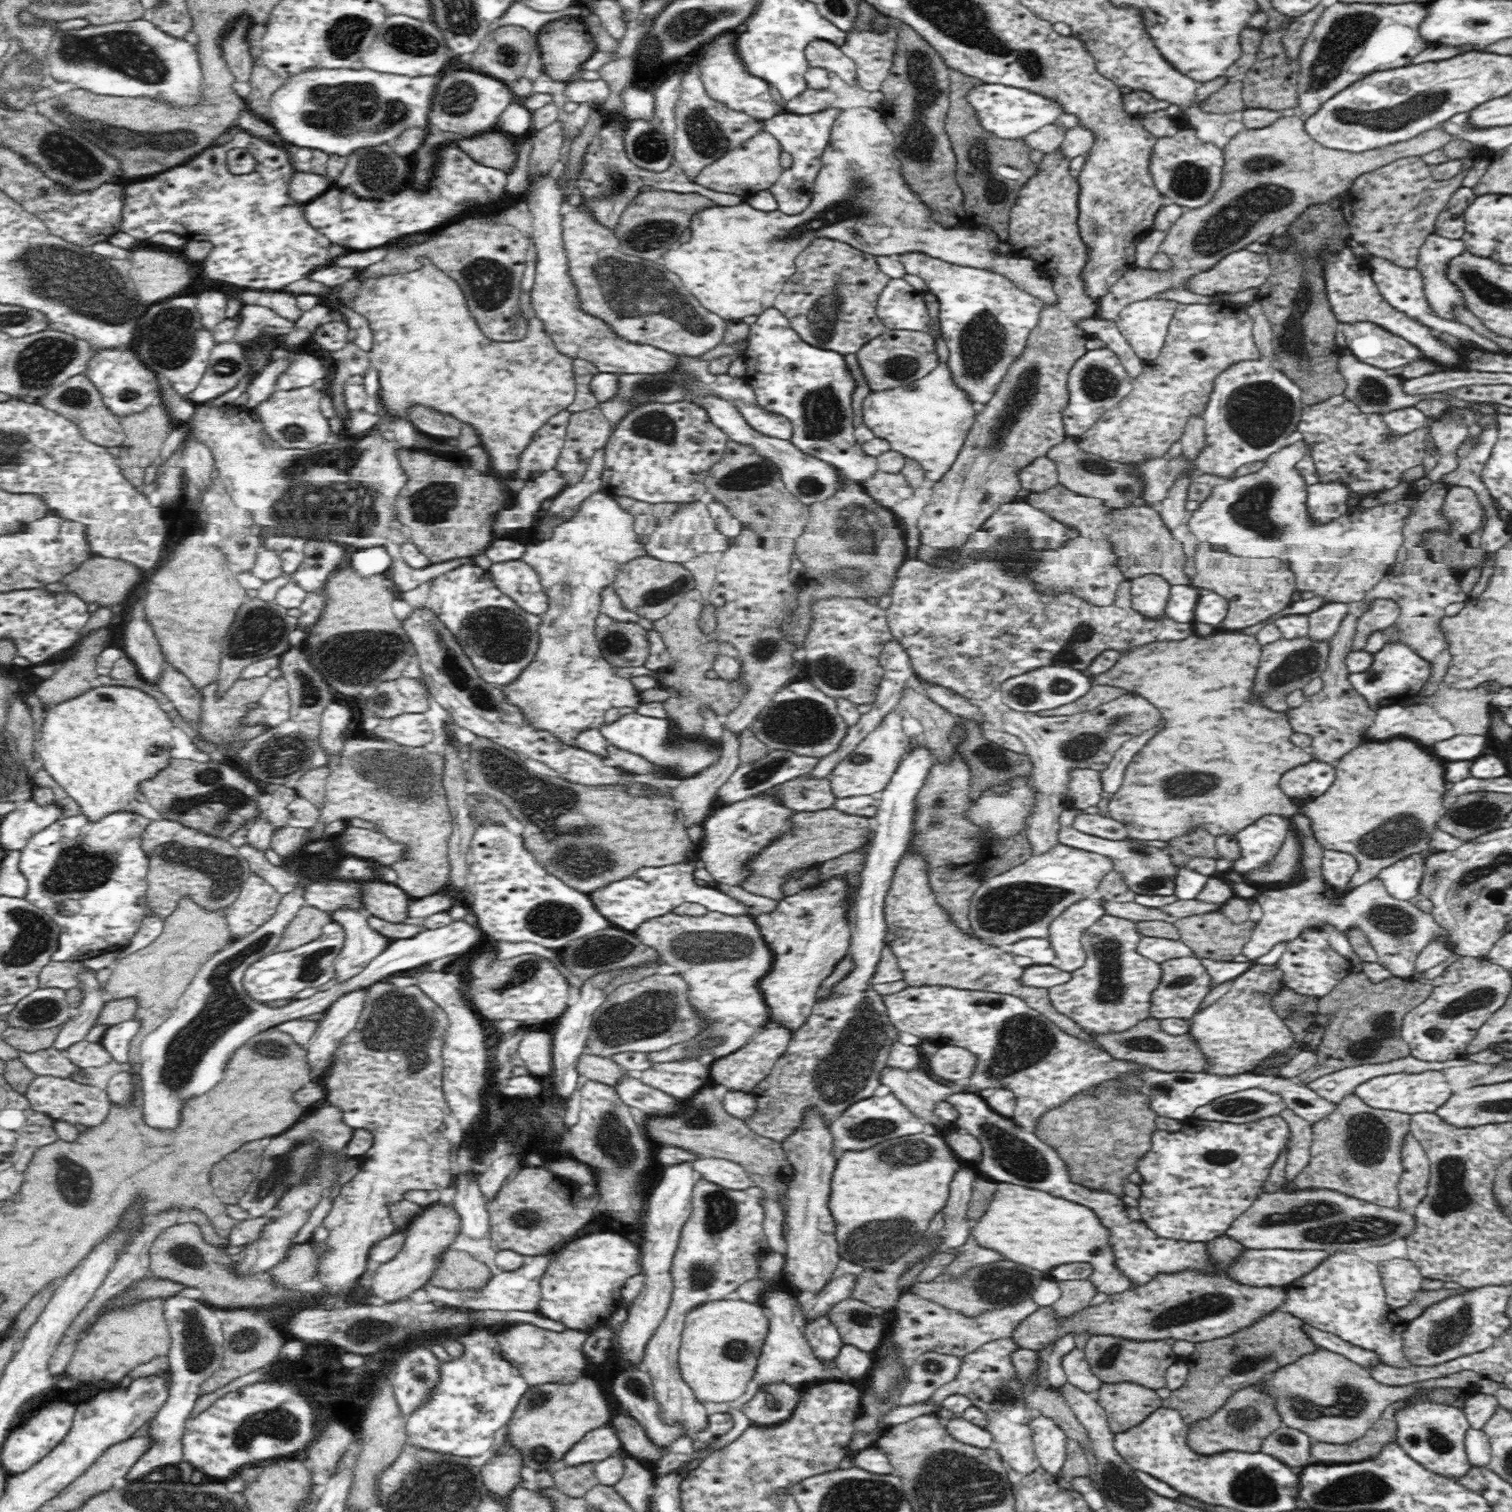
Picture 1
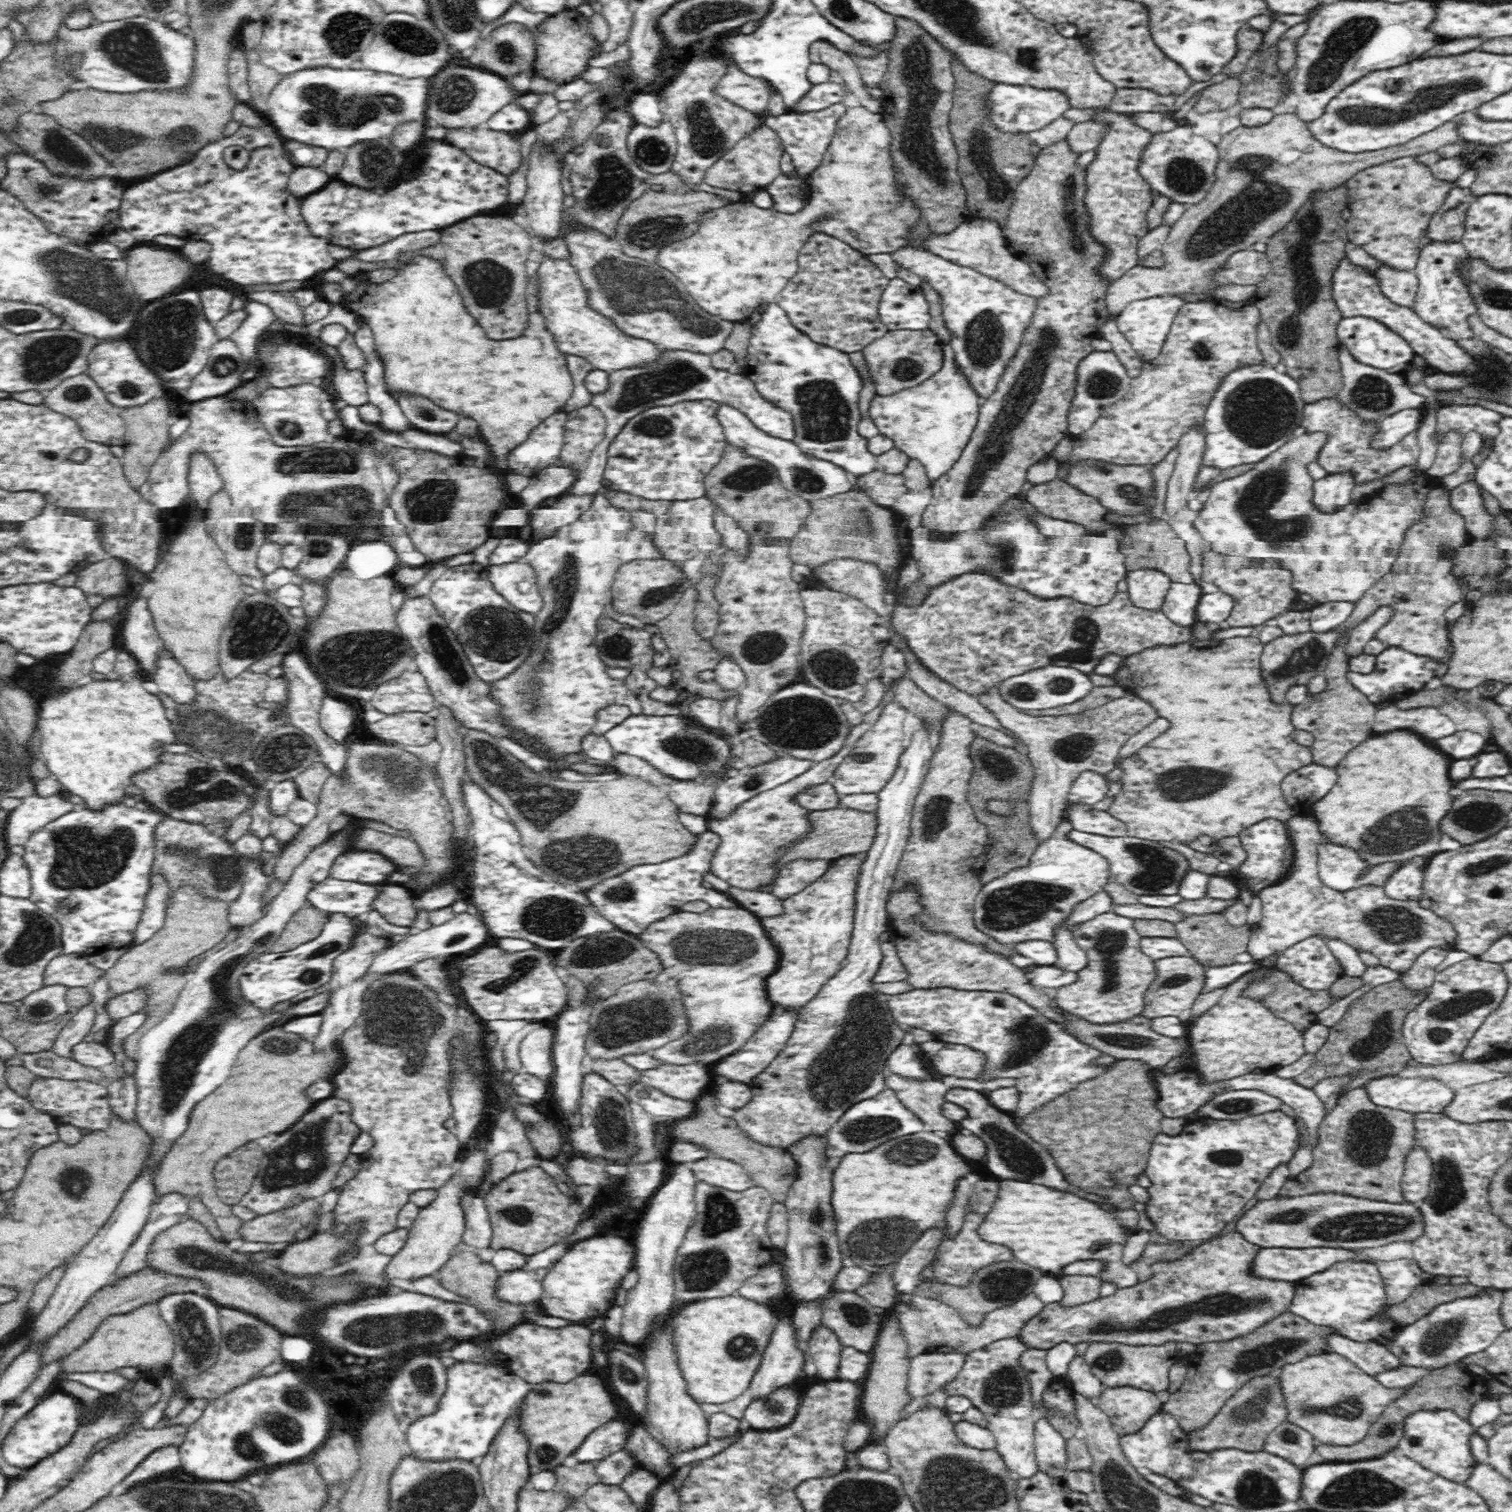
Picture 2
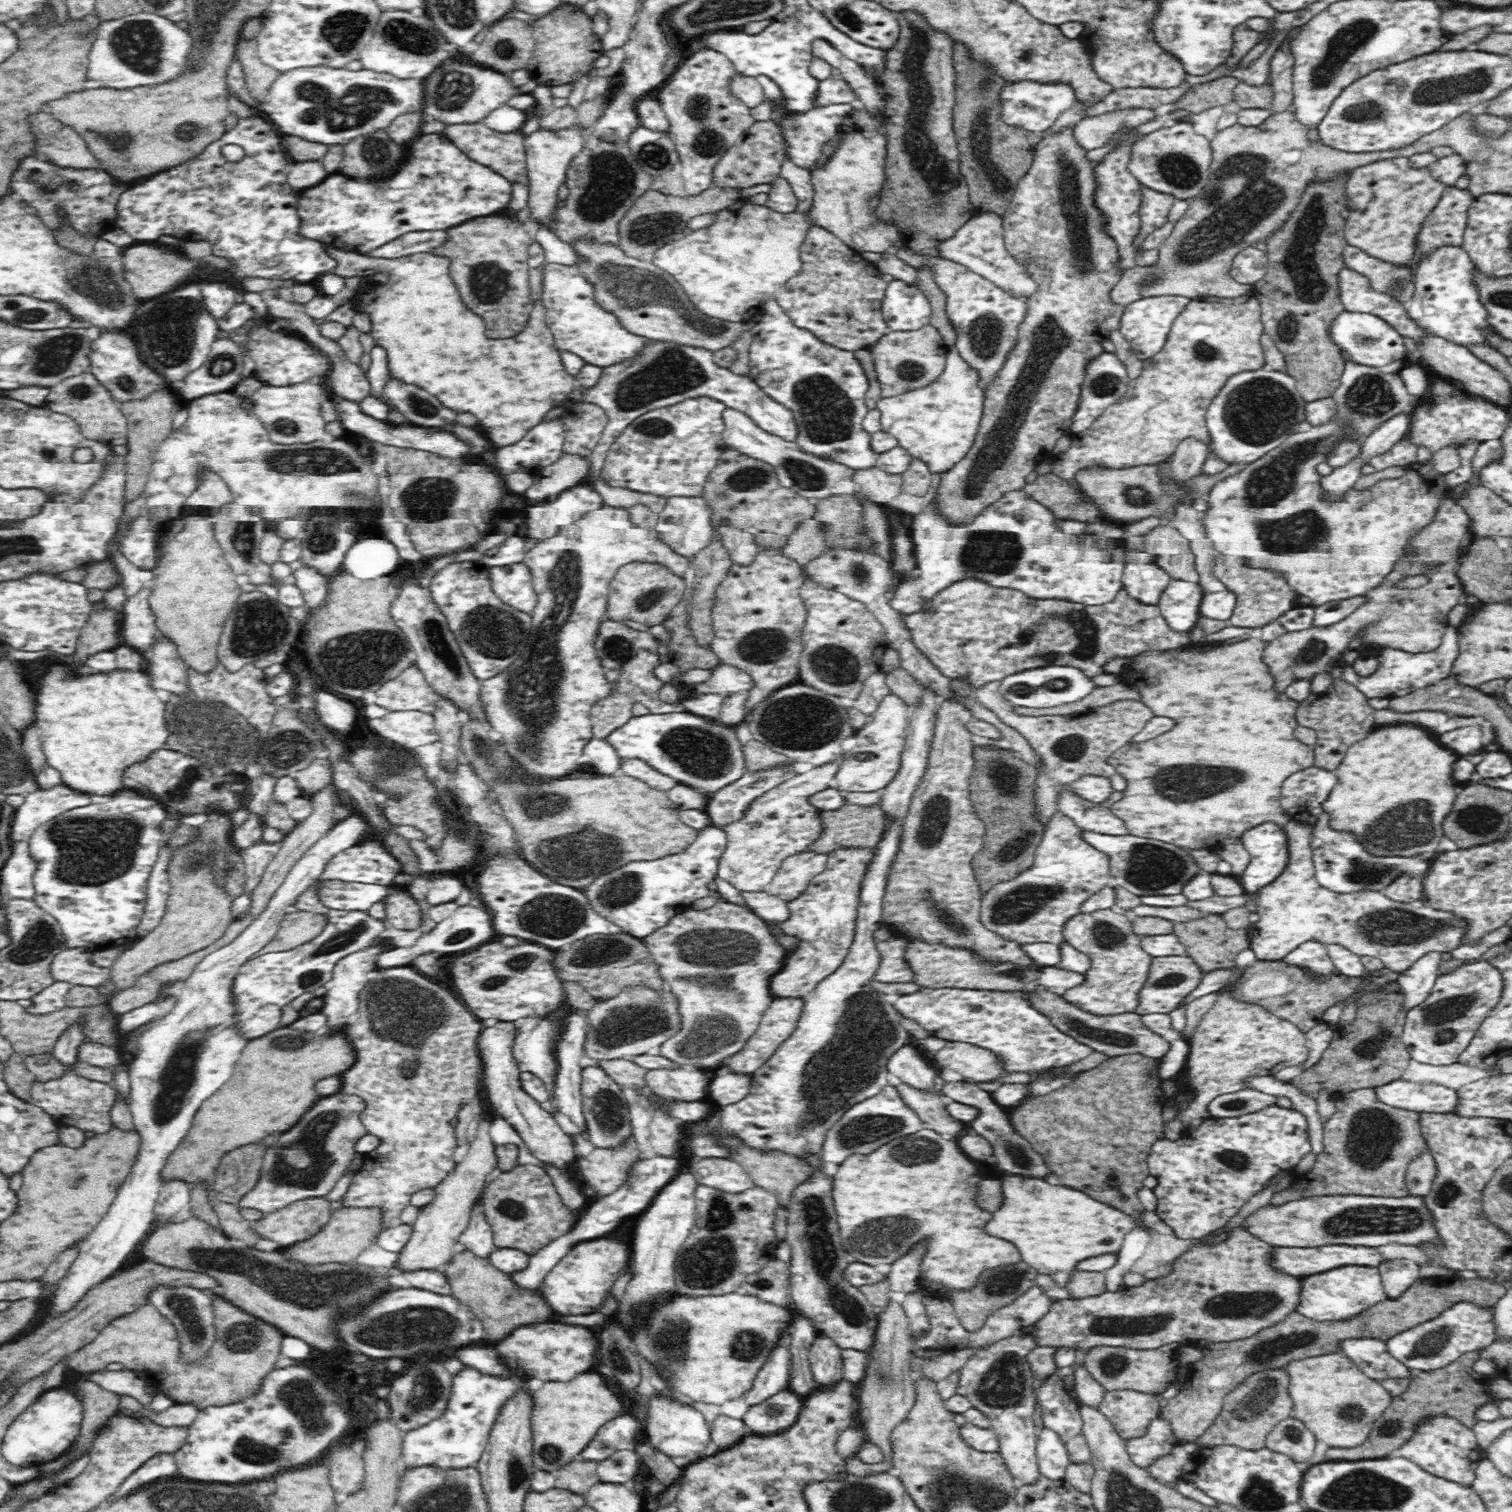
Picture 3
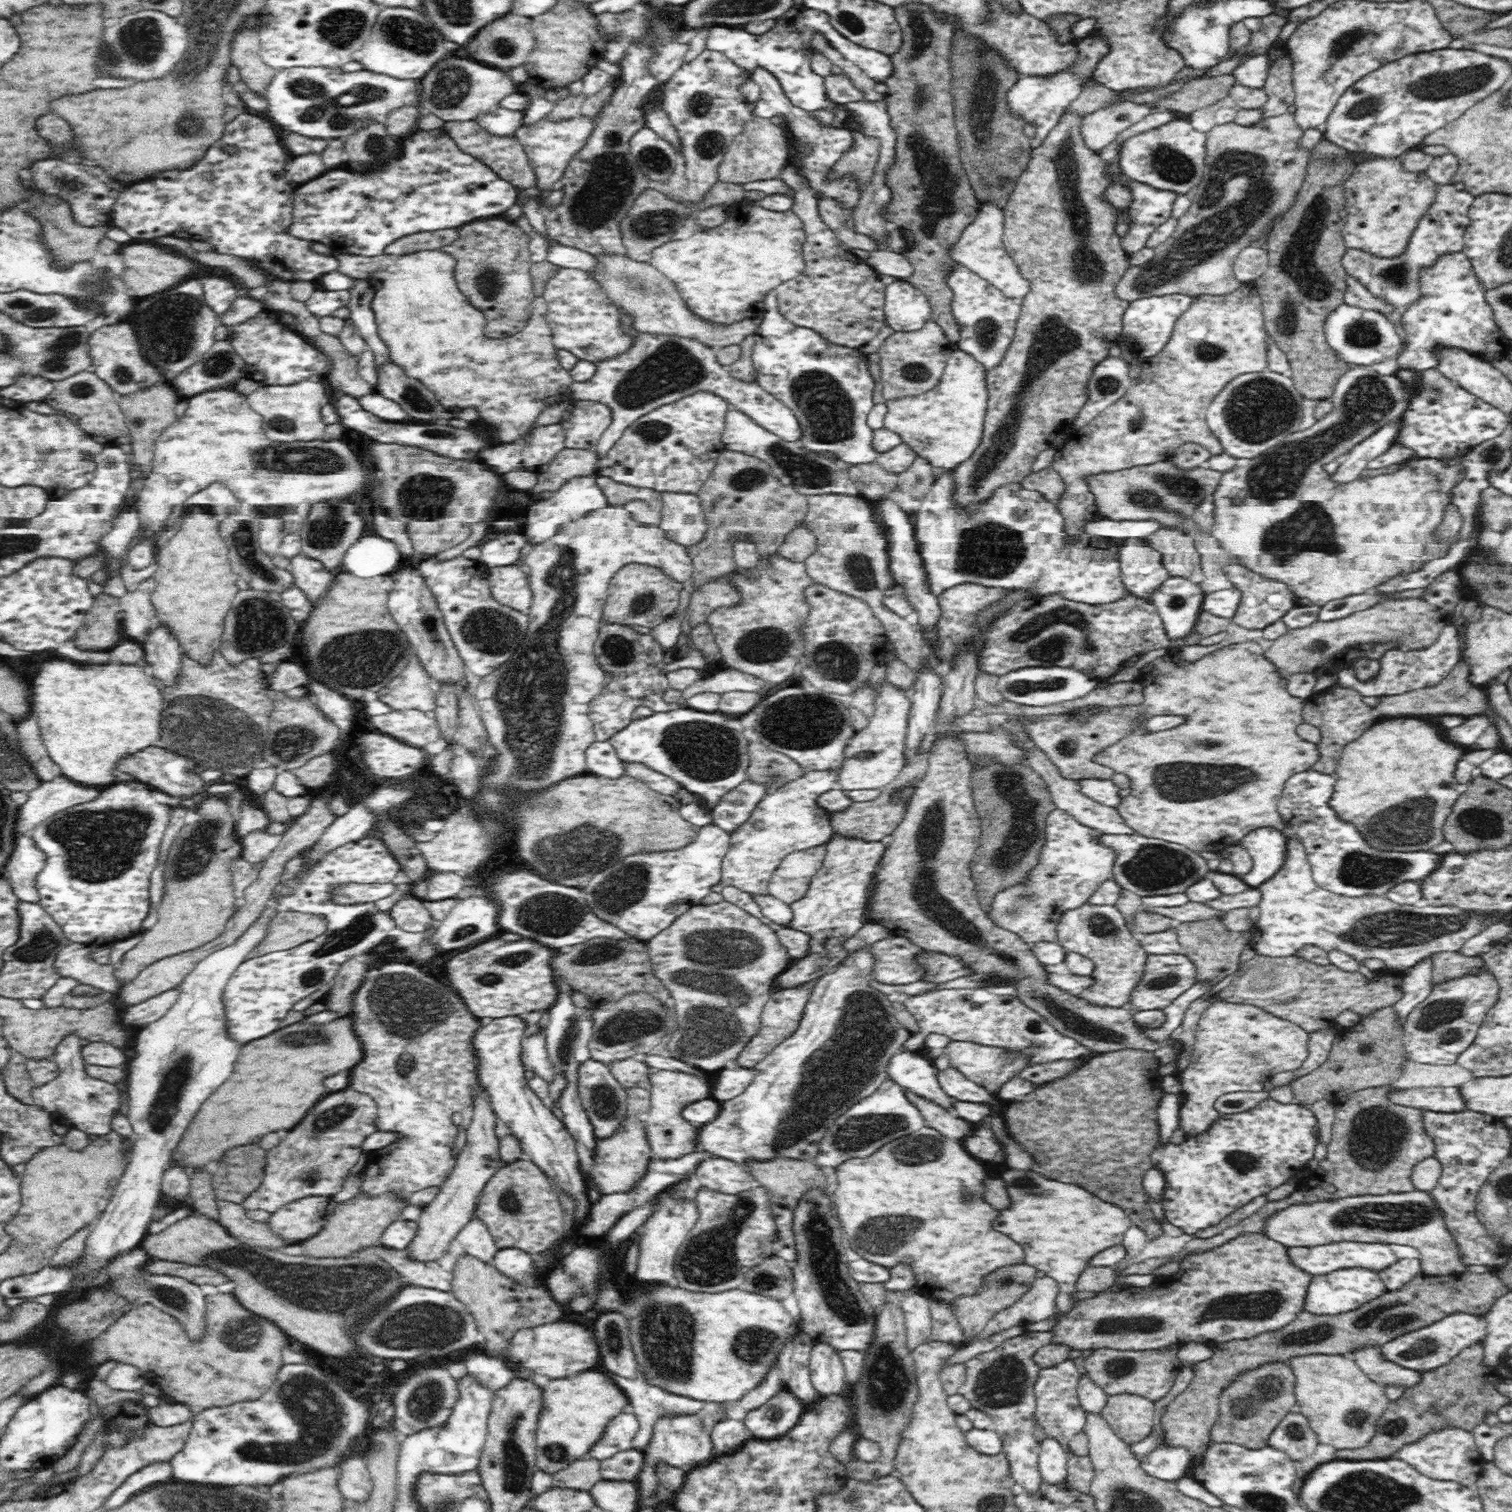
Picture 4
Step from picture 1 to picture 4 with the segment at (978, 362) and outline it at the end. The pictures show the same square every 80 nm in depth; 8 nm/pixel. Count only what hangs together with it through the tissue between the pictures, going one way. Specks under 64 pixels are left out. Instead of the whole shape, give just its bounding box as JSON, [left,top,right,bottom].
[947,265,1021,372]

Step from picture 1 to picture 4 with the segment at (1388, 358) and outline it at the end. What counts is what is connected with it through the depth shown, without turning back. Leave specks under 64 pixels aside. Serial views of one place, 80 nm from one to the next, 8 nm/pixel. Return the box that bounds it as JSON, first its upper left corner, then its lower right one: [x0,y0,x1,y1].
[1325,302,1402,364]

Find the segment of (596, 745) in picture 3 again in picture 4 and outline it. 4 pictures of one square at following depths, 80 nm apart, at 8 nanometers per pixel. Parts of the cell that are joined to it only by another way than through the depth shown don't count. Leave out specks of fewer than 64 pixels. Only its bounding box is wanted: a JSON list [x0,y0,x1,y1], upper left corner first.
[585,741,625,780]

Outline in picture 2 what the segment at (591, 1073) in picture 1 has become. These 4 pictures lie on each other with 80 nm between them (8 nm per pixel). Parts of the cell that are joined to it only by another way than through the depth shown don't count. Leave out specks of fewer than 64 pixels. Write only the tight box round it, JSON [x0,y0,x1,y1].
[592,1058,642,1089]

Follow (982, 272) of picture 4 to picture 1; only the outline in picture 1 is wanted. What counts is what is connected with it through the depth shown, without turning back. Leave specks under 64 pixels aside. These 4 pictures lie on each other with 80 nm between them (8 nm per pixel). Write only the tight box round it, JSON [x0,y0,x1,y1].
[659,108,1056,321]

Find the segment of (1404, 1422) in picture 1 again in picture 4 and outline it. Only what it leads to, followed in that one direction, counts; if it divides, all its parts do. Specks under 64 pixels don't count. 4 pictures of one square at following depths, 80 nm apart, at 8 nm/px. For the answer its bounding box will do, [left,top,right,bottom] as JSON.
[1396,1427,1486,1488]

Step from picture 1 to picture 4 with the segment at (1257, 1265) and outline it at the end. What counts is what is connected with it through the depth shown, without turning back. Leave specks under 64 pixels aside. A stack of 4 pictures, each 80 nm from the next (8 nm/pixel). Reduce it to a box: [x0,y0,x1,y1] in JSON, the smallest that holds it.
[1287,1240,1400,1276]

